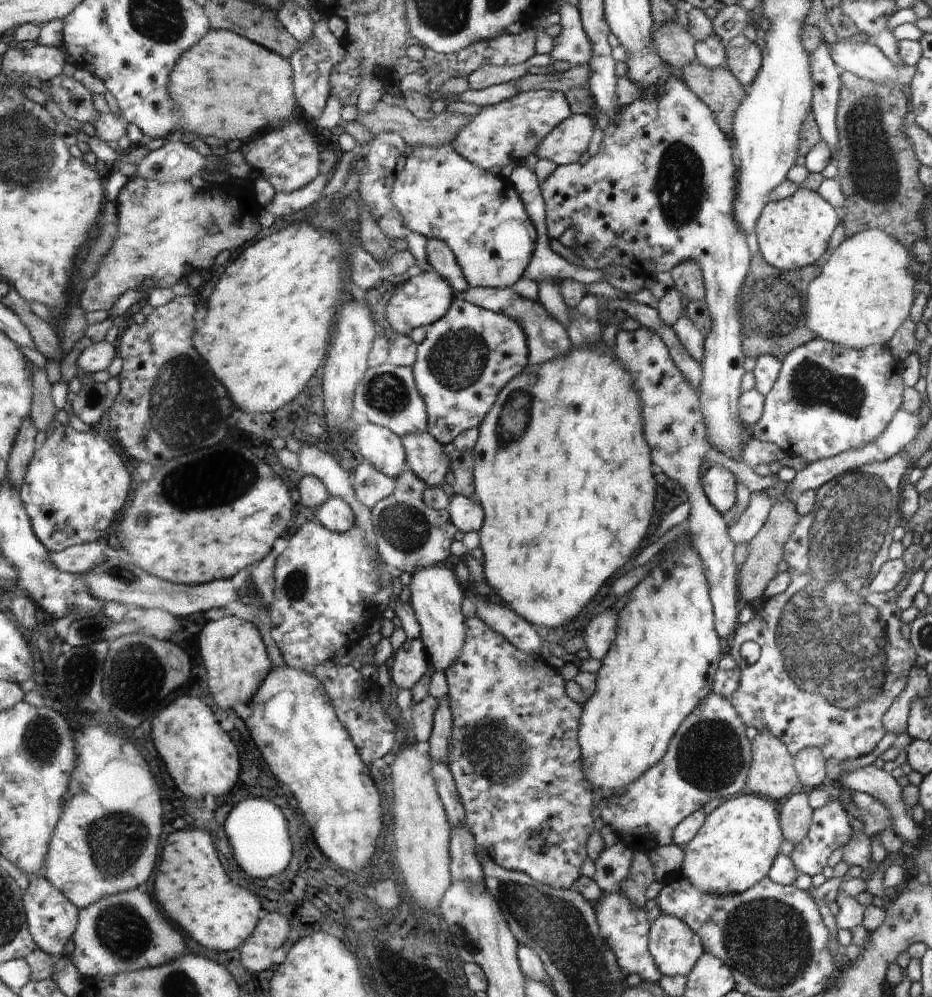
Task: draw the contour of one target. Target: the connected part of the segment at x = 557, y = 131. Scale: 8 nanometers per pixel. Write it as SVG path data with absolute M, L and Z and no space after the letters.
M571 115L540 140L535 155L538 159L552 160L557 166L578 162L580 152L584 152L589 145L592 130L588 115Z

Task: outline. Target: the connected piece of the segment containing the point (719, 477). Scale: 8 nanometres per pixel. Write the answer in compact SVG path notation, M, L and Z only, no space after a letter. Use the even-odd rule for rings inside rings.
M713 464L703 477L703 490L708 501L726 514L736 505L736 482L737 478L721 464Z

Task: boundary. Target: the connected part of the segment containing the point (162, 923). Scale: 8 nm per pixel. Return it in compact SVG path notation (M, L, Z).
M137 888L107 896L92 907L81 910L72 959L84 977L96 980L183 959L188 950L186 938L178 927L174 928L170 919L154 902L149 889Z

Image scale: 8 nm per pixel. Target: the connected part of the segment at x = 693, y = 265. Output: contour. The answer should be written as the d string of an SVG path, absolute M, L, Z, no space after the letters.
M686 260L672 268L674 289L678 290L685 302L692 300L705 300L705 285L703 270L696 260Z

